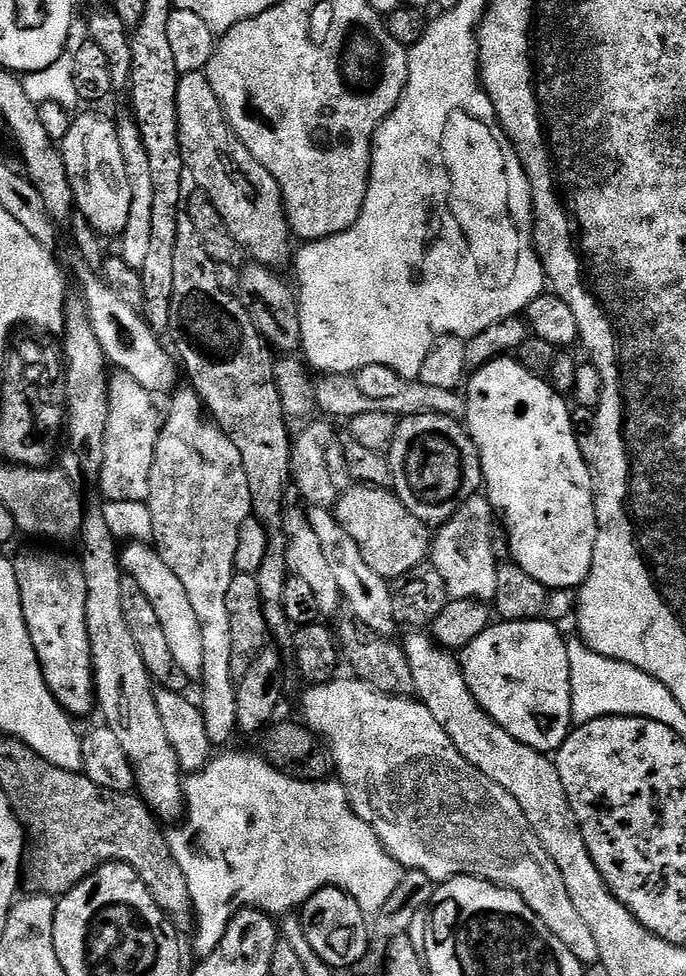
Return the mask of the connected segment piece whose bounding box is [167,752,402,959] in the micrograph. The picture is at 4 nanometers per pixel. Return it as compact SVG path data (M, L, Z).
M232 752L229 756L217 755L209 759L208 765L203 770L189 775L184 781L184 802L186 815L179 821L173 832L167 833L168 845L174 854L174 862L182 866L182 874L186 874L186 886L190 886L190 898L194 909L194 926L198 930L194 934L194 950L199 959L204 959L214 952L226 932L226 926L234 918L234 914L242 908L260 908L269 914L288 914L299 909L306 903L314 893L324 888L342 889L367 915L375 915L380 912L386 900L397 888L402 875L399 863L385 850L376 832L368 823L362 822L353 812L348 804L348 795L344 785L339 782L309 782L296 780L292 776L273 768L263 755L247 756L244 752Z

